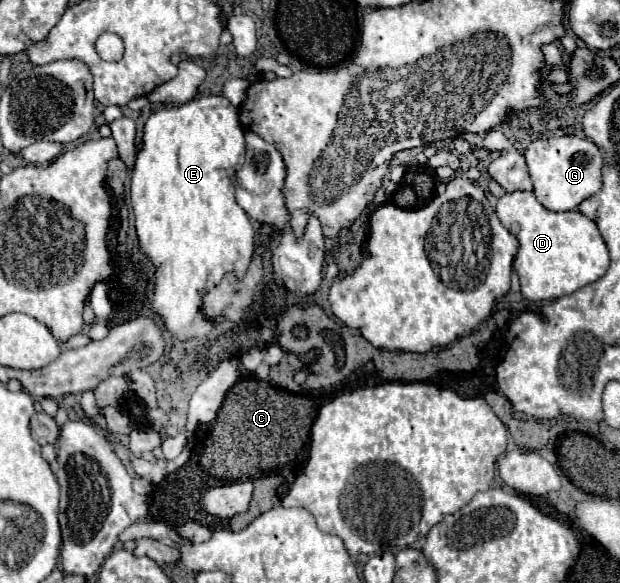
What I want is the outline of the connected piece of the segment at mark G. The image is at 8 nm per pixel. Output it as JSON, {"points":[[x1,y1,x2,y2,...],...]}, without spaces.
{"points":[[554,136,554,138,538,138,532,140,524,158,530,170,530,178,534,182,534,194,542,206,548,210,574,210,578,204,592,194,602,190,602,154,600,148,588,140,578,136]]}

